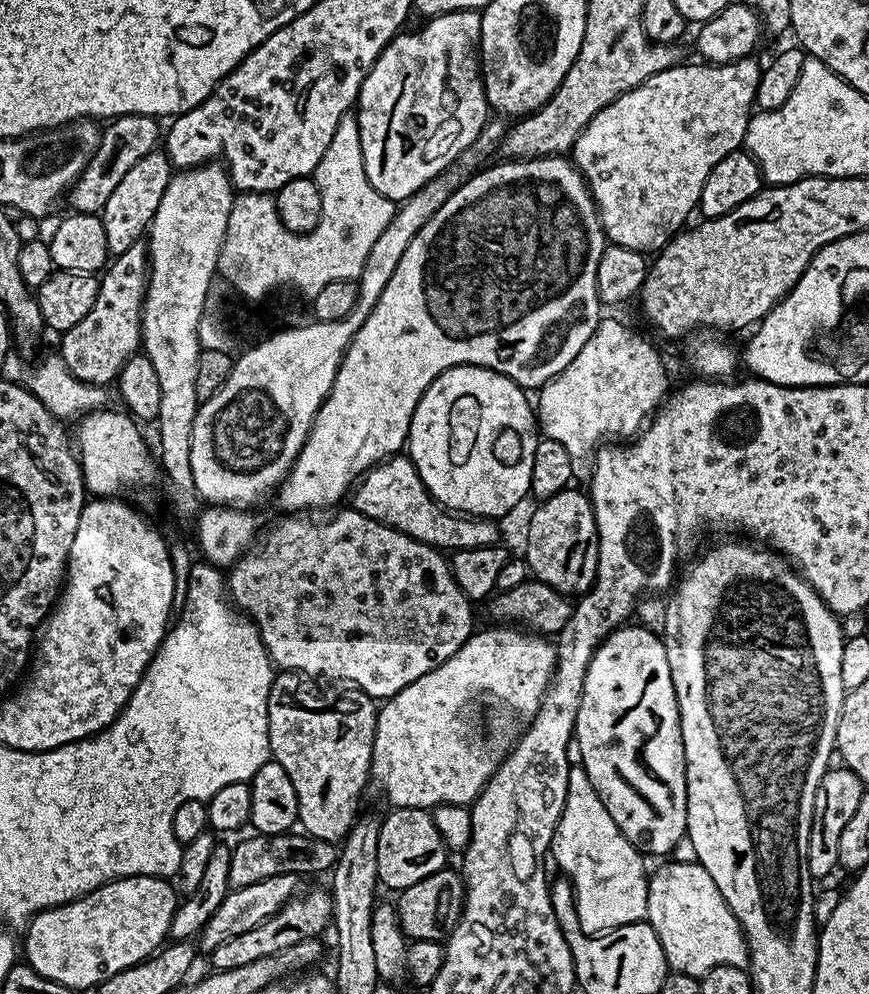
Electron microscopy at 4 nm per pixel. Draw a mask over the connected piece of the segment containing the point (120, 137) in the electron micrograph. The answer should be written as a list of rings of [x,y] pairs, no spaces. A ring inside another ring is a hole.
[[[130,114],[129,116],[115,117],[103,129],[100,137],[100,149],[90,158],[86,170],[72,183],[66,200],[72,203],[72,212],[91,212],[99,214],[106,206],[110,194],[114,194],[118,182],[122,182],[122,177],[134,167],[134,162],[138,158],[146,158],[146,154],[157,149],[162,140],[161,121],[154,116],[143,116],[142,114]]]

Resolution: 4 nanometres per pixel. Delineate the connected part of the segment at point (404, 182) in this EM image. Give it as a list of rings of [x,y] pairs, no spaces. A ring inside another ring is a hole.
[[[464,8],[461,12],[443,12],[441,16],[431,17],[425,28],[417,32],[401,31],[382,50],[382,54],[374,62],[374,66],[366,74],[366,78],[360,87],[360,95],[354,105],[354,115],[360,131],[360,145],[362,146],[362,162],[366,166],[366,178],[370,178],[370,186],[378,190],[393,202],[403,202],[417,192],[422,185],[430,182],[444,169],[450,167],[456,159],[462,155],[478,138],[478,134],[484,129],[490,119],[490,105],[484,97],[484,79],[480,77],[480,12],[471,8]]]

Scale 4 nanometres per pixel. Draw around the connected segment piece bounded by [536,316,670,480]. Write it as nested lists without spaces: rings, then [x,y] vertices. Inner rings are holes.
[[[604,316],[574,361],[541,387],[536,400],[538,424],[547,439],[561,442],[569,451],[573,477],[585,479],[590,472],[587,458],[598,440],[605,435],[633,437],[669,390],[666,366],[657,350],[620,321]]]

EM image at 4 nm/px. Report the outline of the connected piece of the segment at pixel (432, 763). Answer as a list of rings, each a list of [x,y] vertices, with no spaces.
[[[492,626],[496,628],[484,628],[473,631],[468,641],[454,653],[442,666],[430,670],[430,674],[422,674],[418,682],[410,682],[398,694],[387,697],[379,705],[376,713],[376,733],[372,743],[372,770],[370,773],[373,781],[380,783],[384,796],[389,800],[392,808],[427,808],[429,810],[438,807],[440,804],[463,804],[471,805],[473,800],[486,786],[486,782],[496,773],[497,766],[504,761],[504,757],[510,751],[509,741],[504,741],[504,736],[515,737],[521,726],[531,724],[534,714],[540,708],[542,698],[546,694],[548,684],[552,680],[552,671],[556,669],[556,644],[551,639],[540,634],[533,634],[520,626]]]

